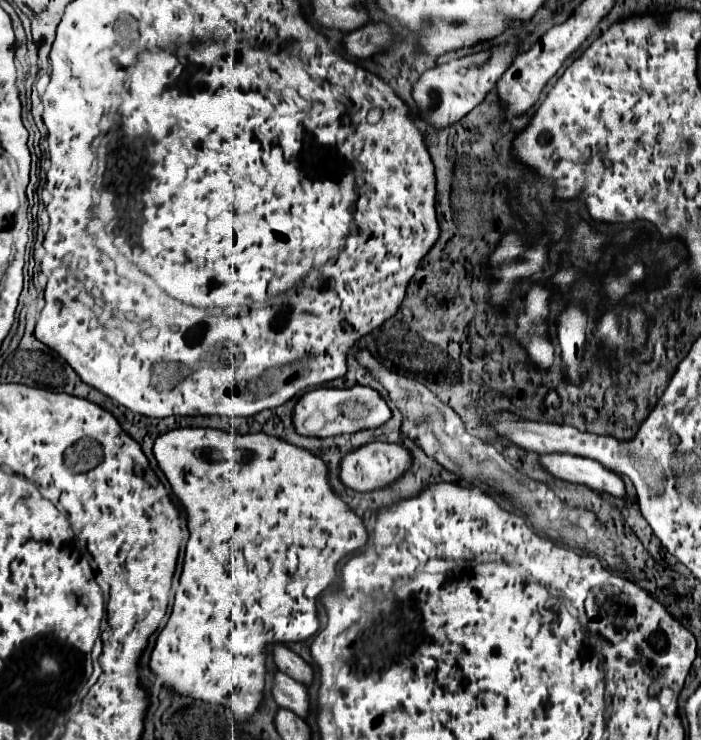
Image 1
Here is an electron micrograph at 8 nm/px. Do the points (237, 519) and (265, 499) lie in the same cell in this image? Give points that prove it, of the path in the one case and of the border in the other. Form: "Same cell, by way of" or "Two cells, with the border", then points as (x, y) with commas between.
Same cell, by way of (240, 518), (259, 505)

